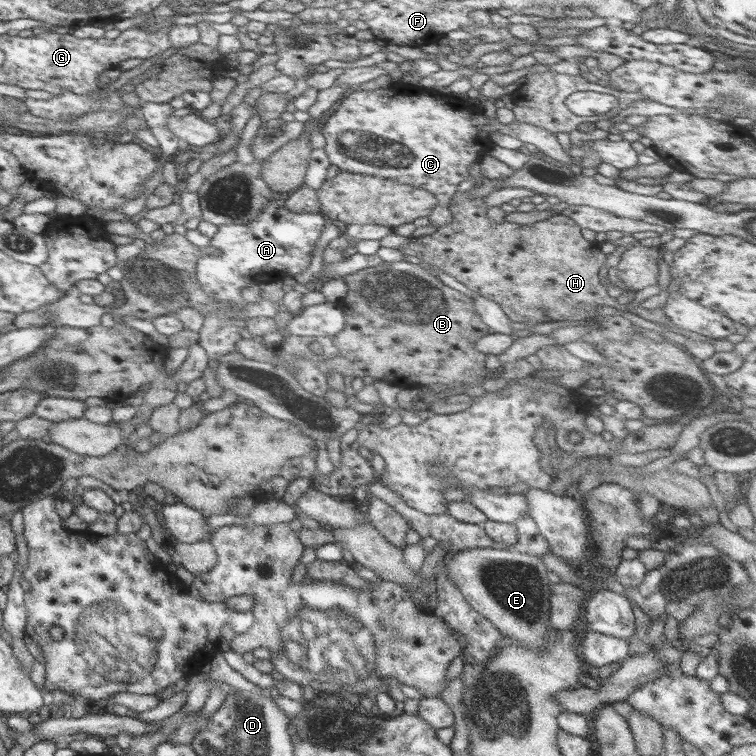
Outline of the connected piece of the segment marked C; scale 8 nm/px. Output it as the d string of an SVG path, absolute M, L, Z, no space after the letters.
M357 88L350 95L343 96L340 104L327 121L319 128L324 136L325 147L322 149L328 157L328 162L341 171L352 173L355 170L361 175L372 175L381 179L391 180L398 184L429 192L436 199L433 213L427 215L431 226L440 228L451 222L453 216L448 211L449 201L456 194L457 185L469 179L469 169L478 159L486 155L491 148L491 134L505 134L519 140L523 145L530 147L552 160L567 164L573 159L563 152L554 134L542 128L527 123L501 124L497 119L489 119L481 112L479 106L465 102L463 97L432 96L427 94L407 94L403 88L395 90L386 88L363 90Z

